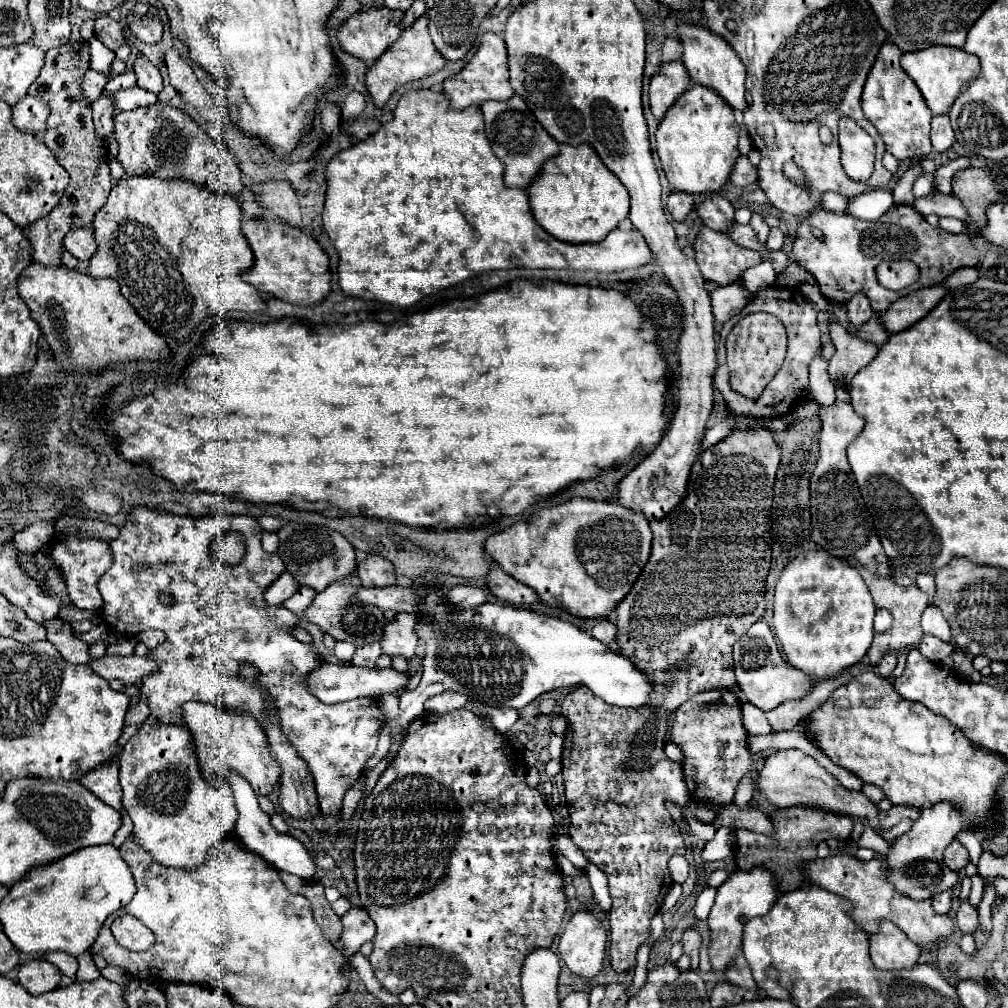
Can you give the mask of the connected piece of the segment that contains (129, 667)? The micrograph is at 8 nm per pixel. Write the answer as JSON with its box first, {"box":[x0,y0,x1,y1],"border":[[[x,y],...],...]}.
{"box":[89,654,159,684],"border":[[[105,654],[101,660],[93,660],[89,664],[99,676],[105,680],[119,678],[125,684],[139,684],[143,676],[151,676],[155,670],[159,670],[159,662],[151,660],[151,656],[109,656]]]}

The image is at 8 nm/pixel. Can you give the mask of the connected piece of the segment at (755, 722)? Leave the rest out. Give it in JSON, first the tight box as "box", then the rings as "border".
{"box":[743,704,771,734],"border":[[[743,704],[743,724],[749,734],[769,734],[771,726],[765,718],[765,712],[755,708],[753,704]]]}

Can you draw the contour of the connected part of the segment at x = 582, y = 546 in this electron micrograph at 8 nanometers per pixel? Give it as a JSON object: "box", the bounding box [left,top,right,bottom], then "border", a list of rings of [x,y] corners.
{"box":[485,498,651,618],"border":[[[573,498],[559,506],[543,508],[527,520],[489,536],[485,542],[485,552],[507,574],[531,586],[549,606],[559,606],[581,618],[607,618],[643,570],[651,552],[651,538],[649,522],[641,512],[633,512],[609,502]]]}

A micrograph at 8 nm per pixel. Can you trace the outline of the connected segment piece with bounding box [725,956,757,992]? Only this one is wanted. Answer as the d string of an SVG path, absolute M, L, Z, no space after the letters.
M743 956L737 958L737 964L731 966L731 968L725 972L725 976L727 976L727 980L729 980L731 984L735 984L735 986L741 986L741 988L747 988L747 990L753 990L753 992L757 990L757 984L755 984L755 980L753 980L753 976L751 976L749 964L747 964L747 960L745 960Z

